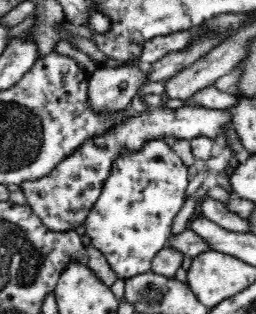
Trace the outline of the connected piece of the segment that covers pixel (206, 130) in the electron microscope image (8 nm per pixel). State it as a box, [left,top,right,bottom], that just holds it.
[20,105,233,232]

